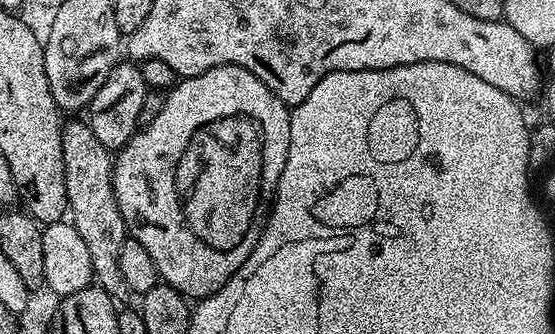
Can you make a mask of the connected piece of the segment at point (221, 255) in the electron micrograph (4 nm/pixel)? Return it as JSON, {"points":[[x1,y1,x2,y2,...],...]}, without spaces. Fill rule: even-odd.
{"points":[[223,64,217,68,211,68,206,70,202,74,197,76,186,76,183,77,179,82,177,82,174,87,165,95,164,105,162,110,158,114,158,118,154,118,154,122,150,122,150,126,145,128,140,128,129,140,124,144,124,147,119,149,115,153,114,163,112,166,112,185,114,186,114,198,118,198,118,210,122,210,122,218,124,219,124,226,127,235,133,240,142,242,142,246,146,249,150,258,154,258,154,266,156,267,157,277,163,283,168,284,174,290,178,290,186,298,203,298,214,294,218,290,222,290,222,286,226,286,226,282,233,276,237,270,242,266,242,262,246,262,246,258,250,258,250,254,254,250,254,246,260,241,260,232,264,228,265,222,268,220,268,213,272,210,272,199,276,196,276,187,278,182,282,178,282,170,286,166,286,154,290,150,290,108,289,105,283,104,279,98,277,98,272,91,268,89,266,85,263,84,258,78,254,78,254,74,250,74,250,70,245,68,239,68,233,64]]}

